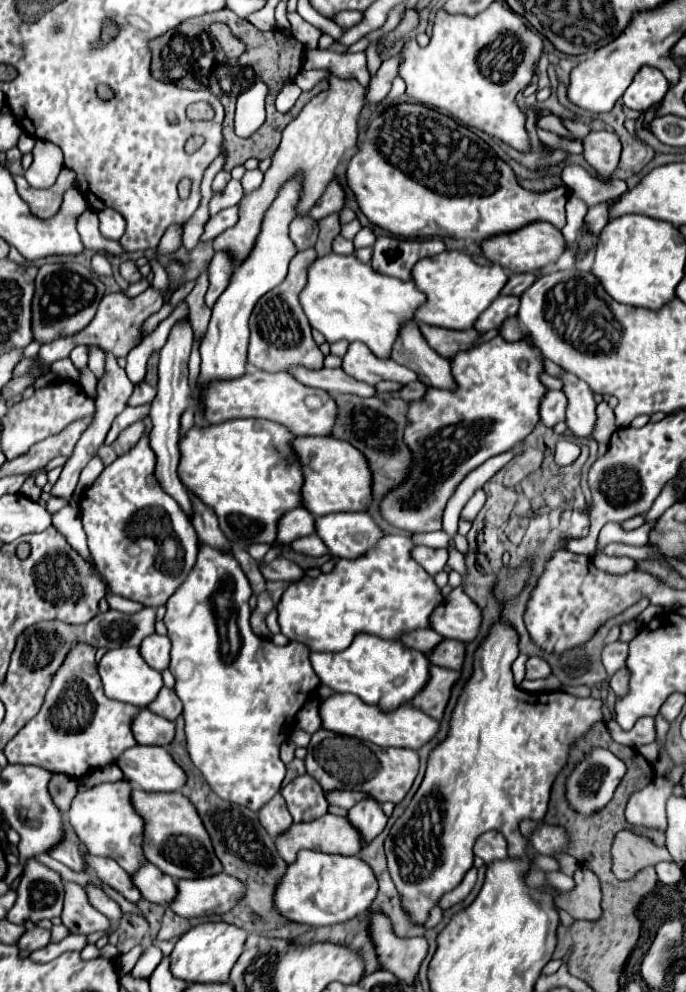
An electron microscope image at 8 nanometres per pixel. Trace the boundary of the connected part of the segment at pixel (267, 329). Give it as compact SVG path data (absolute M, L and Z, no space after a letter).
M315 248L297 252L289 264L289 274L285 276L285 280L279 286L275 286L271 292L261 296L259 304L255 304L249 318L249 328L251 328L249 362L255 368L265 372L283 372L293 366L305 366L311 370L323 368L323 354L311 336L309 320L299 302L299 294L307 286L309 266L315 258L317 258Z

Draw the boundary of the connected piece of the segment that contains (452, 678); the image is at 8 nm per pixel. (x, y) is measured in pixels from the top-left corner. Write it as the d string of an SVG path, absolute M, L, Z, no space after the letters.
M431 666L431 680L429 680L427 688L419 696L415 696L415 700L411 700L411 704L435 720L443 718L445 706L451 698L451 690L459 678L461 678L461 674L455 670Z

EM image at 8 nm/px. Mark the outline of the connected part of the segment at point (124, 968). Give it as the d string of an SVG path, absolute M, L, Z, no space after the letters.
M139 944L139 946L135 946L133 950L129 950L127 954L121 954L121 956L117 958L117 966L119 966L119 974L121 974L121 976L133 970L133 966L135 966L135 962L137 962L137 958L139 958L139 954L141 954L143 948L145 948L145 946Z

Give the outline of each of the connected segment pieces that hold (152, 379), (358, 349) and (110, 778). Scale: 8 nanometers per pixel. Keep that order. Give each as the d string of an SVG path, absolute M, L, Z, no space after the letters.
M153 352L147 362L147 374L145 374L145 382L151 386L157 386L157 362L159 362L159 354Z
M351 342L347 354L343 356L341 368L355 380L367 384L379 384L383 380L407 384L417 380L417 374L407 366L401 366L393 360L379 360L363 342Z
M107 764L103 768L97 768L91 772L91 776L81 782L79 780L79 788L89 788L89 786L95 786L95 784L101 784L101 782L117 782L117 780L123 780L123 772L119 770L117 764Z

